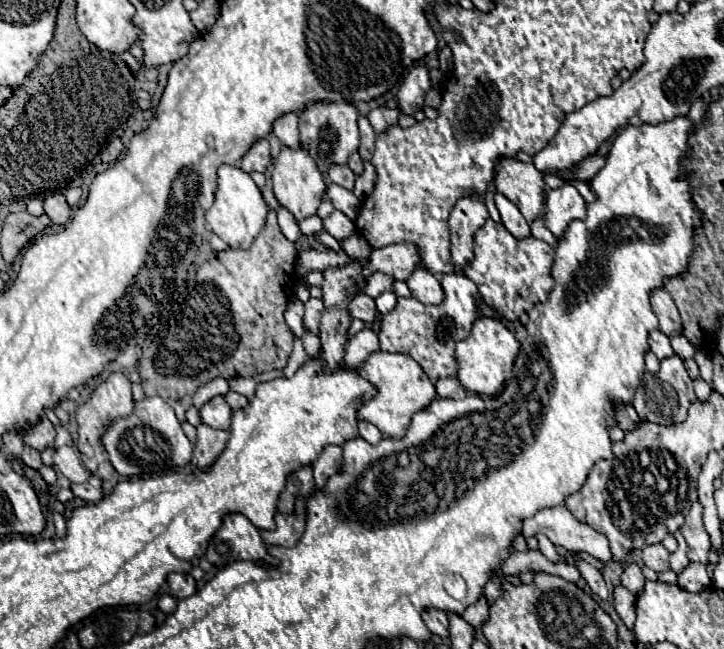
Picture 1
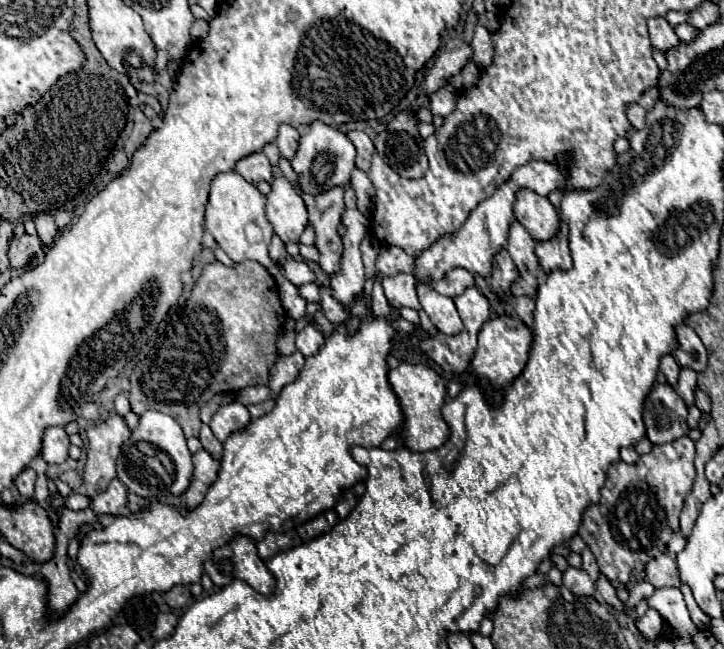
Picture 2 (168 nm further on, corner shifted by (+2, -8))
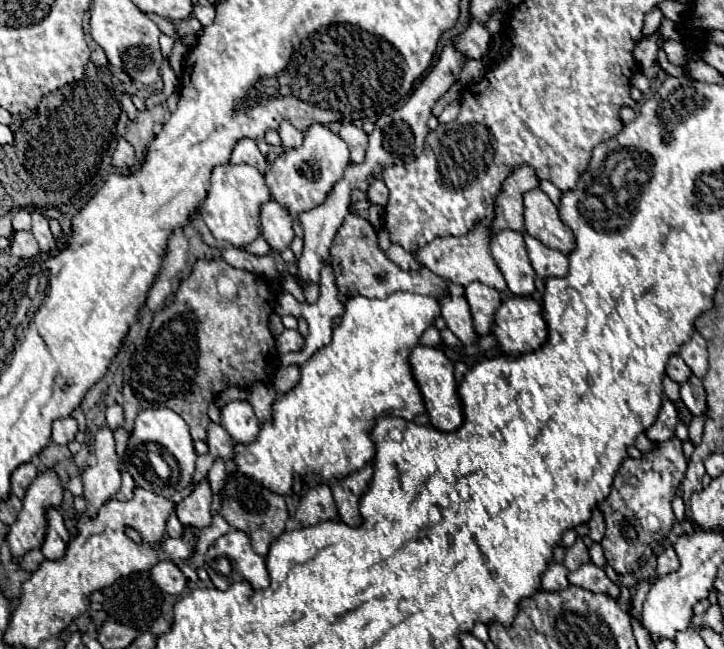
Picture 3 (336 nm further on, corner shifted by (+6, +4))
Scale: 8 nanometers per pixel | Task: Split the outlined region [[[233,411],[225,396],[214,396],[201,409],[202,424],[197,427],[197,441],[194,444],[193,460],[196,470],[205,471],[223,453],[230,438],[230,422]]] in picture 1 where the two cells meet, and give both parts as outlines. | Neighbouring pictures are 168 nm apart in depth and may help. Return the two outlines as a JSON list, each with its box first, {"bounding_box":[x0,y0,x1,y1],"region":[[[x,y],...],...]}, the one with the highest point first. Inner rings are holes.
[{"bounding_box":[199,395,233,430],"region":[[[224,395],[214,396],[199,409],[202,423],[218,430],[230,429],[233,411]]]},{"bounding_box":[193,423,230,471],"region":[[[202,423],[196,430],[198,433],[193,451],[194,465],[196,470],[205,471],[223,453],[230,438],[230,429],[218,430]]]}]

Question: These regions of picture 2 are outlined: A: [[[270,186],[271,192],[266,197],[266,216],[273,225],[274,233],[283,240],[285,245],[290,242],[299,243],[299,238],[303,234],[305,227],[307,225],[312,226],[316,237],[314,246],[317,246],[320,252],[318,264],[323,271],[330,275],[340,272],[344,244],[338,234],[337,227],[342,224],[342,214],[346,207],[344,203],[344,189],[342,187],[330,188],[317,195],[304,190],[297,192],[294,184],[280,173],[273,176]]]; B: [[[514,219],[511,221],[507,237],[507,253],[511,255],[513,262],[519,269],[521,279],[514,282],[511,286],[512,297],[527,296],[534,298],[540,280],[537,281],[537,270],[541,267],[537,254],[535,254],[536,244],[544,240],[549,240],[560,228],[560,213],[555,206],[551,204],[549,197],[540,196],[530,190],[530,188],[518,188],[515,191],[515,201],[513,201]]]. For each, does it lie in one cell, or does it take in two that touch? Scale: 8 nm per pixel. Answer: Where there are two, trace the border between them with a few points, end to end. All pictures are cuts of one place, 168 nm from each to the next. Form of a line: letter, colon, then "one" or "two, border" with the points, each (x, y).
A: two, border (300, 192), (306, 208), (309, 224)
B: two, border (514, 219), (526, 230), (538, 242)

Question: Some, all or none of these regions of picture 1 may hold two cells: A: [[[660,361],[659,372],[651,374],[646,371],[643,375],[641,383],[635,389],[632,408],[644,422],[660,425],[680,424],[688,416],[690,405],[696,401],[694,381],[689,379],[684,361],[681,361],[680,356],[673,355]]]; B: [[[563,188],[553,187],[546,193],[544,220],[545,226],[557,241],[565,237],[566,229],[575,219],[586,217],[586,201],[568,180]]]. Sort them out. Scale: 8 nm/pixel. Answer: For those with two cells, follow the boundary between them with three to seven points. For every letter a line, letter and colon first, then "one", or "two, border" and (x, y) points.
A: one
B: one

